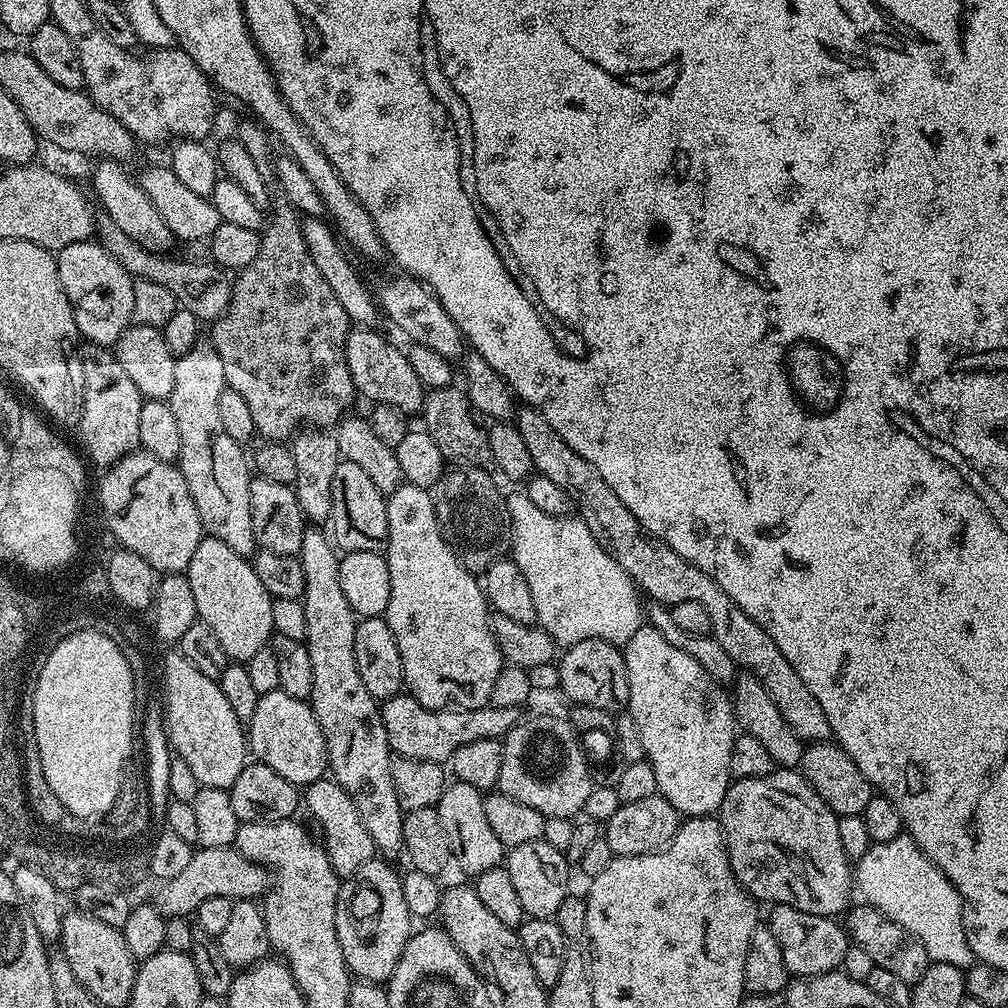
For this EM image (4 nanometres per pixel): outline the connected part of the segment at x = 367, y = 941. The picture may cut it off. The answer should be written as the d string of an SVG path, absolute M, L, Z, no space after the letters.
M373 858L366 866L354 870L354 874L341 883L336 903L336 929L342 958L349 973L364 982L386 982L392 977L394 966L398 966L398 958L402 958L402 950L406 950L406 942L414 931L414 917L406 910L406 901L402 898L401 873L388 864L391 863L387 859Z

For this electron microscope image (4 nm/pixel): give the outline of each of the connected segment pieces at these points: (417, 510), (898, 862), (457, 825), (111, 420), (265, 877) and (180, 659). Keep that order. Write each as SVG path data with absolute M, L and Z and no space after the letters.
M405 482L386 499L390 602L383 617L390 626L390 634L394 634L394 642L398 642L398 654L402 654L404 688L422 706L430 709L487 708L490 690L494 690L494 678L498 678L505 662L492 633L490 609L481 581L460 565L454 550L442 538L429 489Z
M901 834L898 838L890 838L890 842L873 844L868 848L864 857L855 865L854 884L867 903L898 926L902 926L902 930L909 932L915 940L922 942L929 961L958 966L965 970L972 967L974 957L970 942L966 942L964 929L964 899L946 878L946 874L942 874L942 870L938 870L938 866L934 866L934 862L930 862L926 854L922 854L911 836Z
M456 780L445 787L442 798L435 806L438 819L442 822L442 830L446 830L446 842L450 842L455 867L460 867L469 878L499 868L506 860L504 844L498 842L494 829L486 819L484 798L485 793L481 789Z
M92 346L87 350L89 352L82 356L84 405L80 411L78 433L88 451L87 459L92 459L101 470L107 470L140 448L138 425L145 398L107 347Z
M235 846L197 847L190 858L190 866L186 866L186 870L182 870L182 874L178 874L178 878L170 878L159 885L160 900L158 899L158 907L165 917L183 916L188 918L196 913L198 906L202 906L202 902L206 902L206 898L221 896L222 898L230 898L233 902L237 900L256 900L263 897L269 887L270 873L268 869L261 864L250 862L250 858L243 856Z
M172 650L164 660L164 722L168 743L179 760L190 765L190 771L205 788L232 787L246 763L246 728L230 710L226 694L219 683L202 674L179 651Z

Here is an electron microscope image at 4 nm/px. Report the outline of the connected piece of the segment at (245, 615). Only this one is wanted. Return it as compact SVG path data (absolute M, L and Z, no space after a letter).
M205 535L197 539L194 558L188 560L186 575L190 582L190 591L194 594L197 617L203 624L210 626L210 630L214 630L222 650L226 650L229 661L247 662L254 658L254 654L258 654L258 650L269 647L274 636L270 618L274 597L266 590L266 586L262 586L249 557L234 554L234 550L230 550L230 546L225 546L223 542L218 542L218 538Z

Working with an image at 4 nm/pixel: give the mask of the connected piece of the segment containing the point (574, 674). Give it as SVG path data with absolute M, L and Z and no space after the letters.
M586 638L577 644L567 645L563 652L558 660L559 691L564 692L569 705L595 706L598 710L606 710L613 714L619 714L627 709L630 686L624 653L617 645L598 638Z

